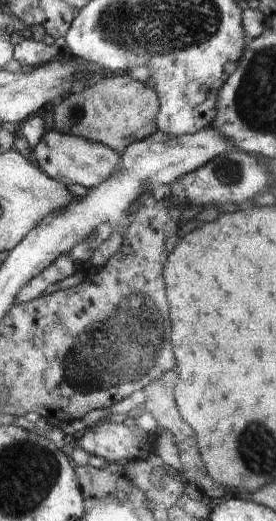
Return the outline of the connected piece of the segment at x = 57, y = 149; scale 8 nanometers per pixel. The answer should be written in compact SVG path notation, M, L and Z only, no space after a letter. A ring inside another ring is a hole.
M48 131L33 148L38 168L66 187L83 186L89 191L113 178L121 168L121 153L104 144L92 142L80 136L65 135L64 132Z

